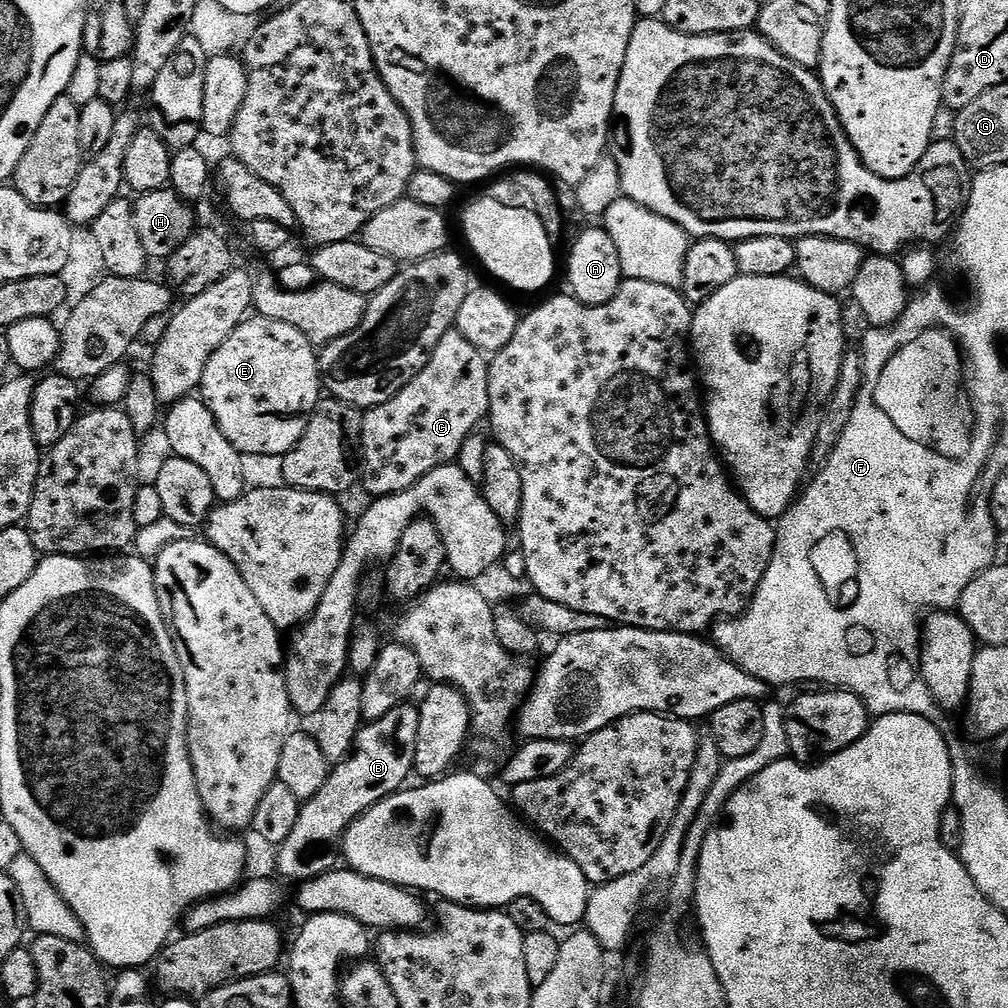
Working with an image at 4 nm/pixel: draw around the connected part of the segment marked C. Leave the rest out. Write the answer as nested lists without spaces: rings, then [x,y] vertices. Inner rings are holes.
[[[450,331],[444,335],[442,342],[438,342],[438,346],[433,350],[432,356],[426,362],[424,369],[400,393],[394,398],[390,398],[390,402],[382,402],[376,408],[367,409],[363,413],[362,419],[359,421],[362,488],[364,484],[365,490],[370,494],[369,497],[379,498],[405,492],[410,486],[417,484],[426,474],[430,474],[430,470],[434,470],[443,464],[453,463],[457,459],[459,452],[462,450],[463,443],[466,442],[468,436],[480,428],[480,423],[482,425],[485,423],[488,415],[488,366],[489,361],[486,359],[485,353],[479,352],[473,344],[466,342],[466,338],[460,332]]]

